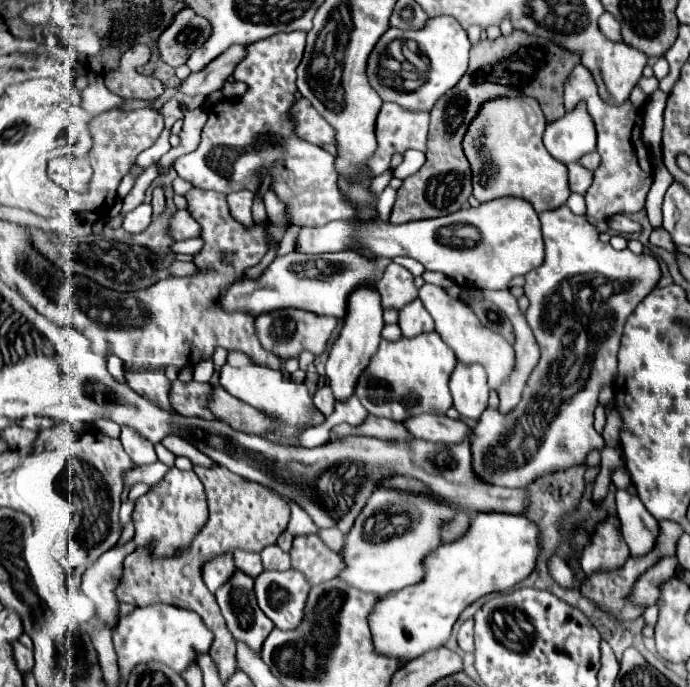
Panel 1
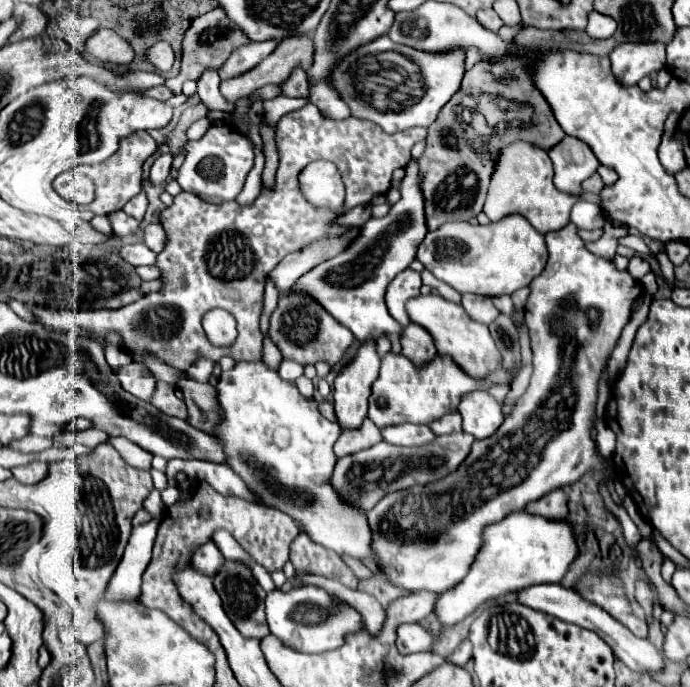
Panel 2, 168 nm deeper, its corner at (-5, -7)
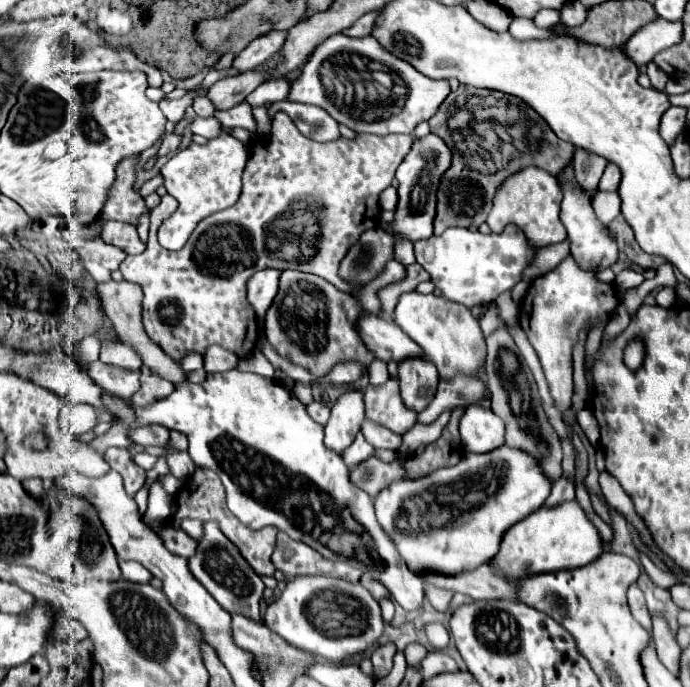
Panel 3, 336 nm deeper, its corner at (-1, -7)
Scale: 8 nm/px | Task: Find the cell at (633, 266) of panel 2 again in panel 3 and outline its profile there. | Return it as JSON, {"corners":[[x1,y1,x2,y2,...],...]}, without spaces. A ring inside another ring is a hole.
{"corners":[[623,269,617,277,615,277,615,283,619,285,619,287,637,287,637,285,641,285,643,283,643,275,641,273,637,273,637,271,633,271,633,269]]}

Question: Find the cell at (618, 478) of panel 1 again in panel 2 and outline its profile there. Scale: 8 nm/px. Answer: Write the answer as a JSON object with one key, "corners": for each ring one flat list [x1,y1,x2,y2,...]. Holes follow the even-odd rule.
{"corners":[[573,223,561,231,547,233,545,241,549,261,543,273,531,281,531,299,525,307,529,339,531,347,535,347,533,375,527,391,517,399,513,413,495,435,473,443,471,453,453,475,423,487,415,485,405,491,389,493,367,513,373,531,371,547,383,563,381,573,401,589,441,593,455,587,467,575,475,555,481,549,483,527,501,521,509,513,523,511,525,505,541,499,549,491,581,479,585,471,599,469,605,473,605,467,601,467,597,457,595,443,589,435,595,419,597,383,609,353,631,319,631,305,641,295,641,285,627,271,617,271,613,261,589,253],[563,367,567,367,565,377,561,377]]}

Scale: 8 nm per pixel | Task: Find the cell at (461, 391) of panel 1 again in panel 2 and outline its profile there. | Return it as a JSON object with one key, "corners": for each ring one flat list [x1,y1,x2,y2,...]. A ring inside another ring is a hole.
{"corners":[[487,391,467,393,459,403,459,413,463,417,463,431,475,439,491,437,505,419,501,405]]}

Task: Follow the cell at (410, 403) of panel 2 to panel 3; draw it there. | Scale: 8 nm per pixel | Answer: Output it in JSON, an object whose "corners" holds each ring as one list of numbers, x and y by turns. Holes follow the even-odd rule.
{"corners":[[389,377,383,385,367,385,365,415,395,433,407,433,417,423,417,411,409,409,399,393,399,379]]}

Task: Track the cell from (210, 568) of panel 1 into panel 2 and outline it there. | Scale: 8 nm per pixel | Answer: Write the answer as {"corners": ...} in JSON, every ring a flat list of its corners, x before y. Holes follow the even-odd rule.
{"corners":[[207,541,201,547,197,547,197,551,193,551,191,563,201,573,213,577,219,571,219,567,223,565,223,555,221,555,221,551,217,549,217,545,213,541]]}

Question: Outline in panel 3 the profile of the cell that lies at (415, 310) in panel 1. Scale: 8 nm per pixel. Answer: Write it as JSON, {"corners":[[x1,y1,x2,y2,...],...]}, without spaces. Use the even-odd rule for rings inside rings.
{"corners":[[409,357,399,363,399,383,405,405,415,411,423,411,435,395,439,375,433,363,425,357]]}

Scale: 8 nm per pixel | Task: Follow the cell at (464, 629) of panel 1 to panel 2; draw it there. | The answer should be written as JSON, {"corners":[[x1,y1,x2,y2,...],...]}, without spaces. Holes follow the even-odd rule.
{"corners":[[469,639,467,641,463,641,445,661,449,661,449,663,453,663,453,665,457,665,457,667,463,667,467,661,471,659,471,643,469,643]]}

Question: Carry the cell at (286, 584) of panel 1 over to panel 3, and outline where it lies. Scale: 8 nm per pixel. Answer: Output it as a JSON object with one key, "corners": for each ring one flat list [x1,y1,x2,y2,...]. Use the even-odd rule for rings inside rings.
{"corners":[[291,577,281,597,267,605,265,625,289,645,333,663,341,663,367,651,383,633,379,603,369,595,369,591,361,585,329,577],[329,595,335,597,335,603,329,603]]}

